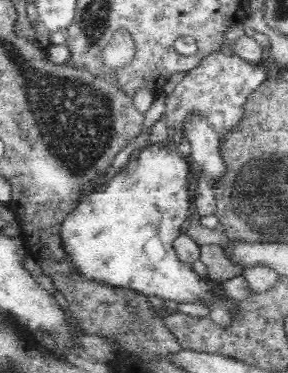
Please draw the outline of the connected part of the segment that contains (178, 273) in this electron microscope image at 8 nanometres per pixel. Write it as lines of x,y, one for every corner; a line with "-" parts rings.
165,139
163,141
159,141
159,143
154,143
148,145
143,150
141,149
139,156
137,159
132,161
127,161
105,185
103,185
100,191
95,191
92,194
86,195
81,199
80,204
71,212
69,218
67,218
62,223
61,233
58,233
62,243
64,243
65,250
67,250
67,254
71,255
71,260
73,260
73,264
75,264
75,268
81,272
81,276
85,276
87,280
93,280
93,282
107,284
109,286
119,286
123,288
133,289
137,291
139,294
145,295
147,297
157,297
163,300
170,300
177,303
188,303
188,304
201,304
201,306
205,306
210,309
208,306
213,302
216,303
216,300
222,302
227,308
227,311
231,315
233,321
241,321
243,319
242,311
240,311
241,306
239,306
239,302
229,299
224,291
224,283
217,283
212,281
209,277
203,278
200,277
193,269
193,264
181,262
179,260
179,256
176,255
174,251
174,241
179,237
179,234
183,233
181,230
181,225
183,225
183,221
189,219
189,190
187,188
187,175
189,175
189,169
191,165
186,158
187,149
186,142
180,143
181,146
175,146
175,143
172,142
173,139

